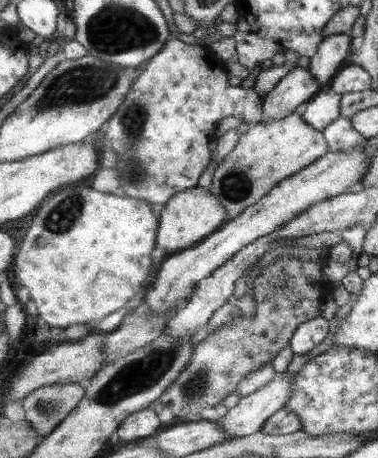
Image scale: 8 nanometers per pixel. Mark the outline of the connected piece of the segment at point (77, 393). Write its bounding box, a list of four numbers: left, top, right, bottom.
[22,382,84,437]

